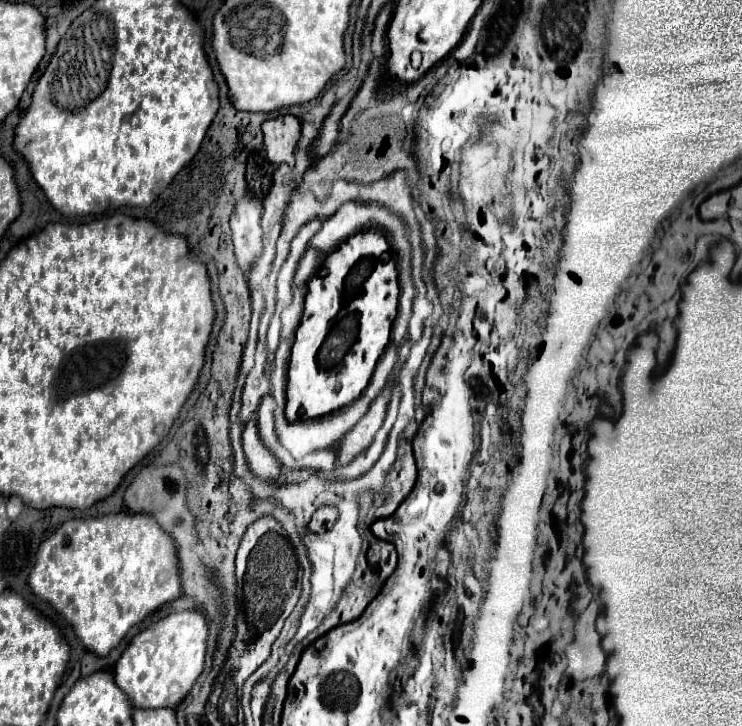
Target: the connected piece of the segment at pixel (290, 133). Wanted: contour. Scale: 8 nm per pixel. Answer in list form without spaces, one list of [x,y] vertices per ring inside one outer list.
[[[276,115],[262,123],[268,159],[274,165],[294,163],[294,149],[300,139],[300,119],[294,115]]]

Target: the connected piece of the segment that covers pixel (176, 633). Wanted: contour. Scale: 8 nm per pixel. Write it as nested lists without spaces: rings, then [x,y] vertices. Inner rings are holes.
[[[202,611],[172,613],[142,633],[138,633],[122,651],[114,665],[114,681],[126,693],[134,709],[176,707],[192,689],[204,669],[208,623]]]

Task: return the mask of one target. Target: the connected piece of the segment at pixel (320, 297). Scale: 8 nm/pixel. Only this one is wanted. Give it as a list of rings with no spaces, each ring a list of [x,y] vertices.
[[[362,231],[324,257],[316,275],[308,281],[304,315],[296,329],[294,345],[288,359],[286,381],[286,421],[308,421],[330,415],[360,397],[366,389],[378,357],[390,341],[390,329],[398,307],[398,267],[396,259],[380,231]]]

